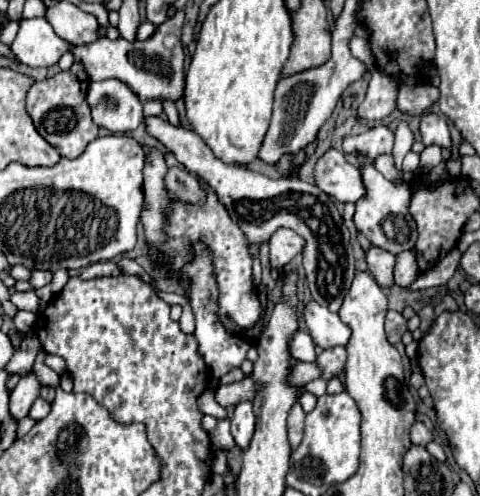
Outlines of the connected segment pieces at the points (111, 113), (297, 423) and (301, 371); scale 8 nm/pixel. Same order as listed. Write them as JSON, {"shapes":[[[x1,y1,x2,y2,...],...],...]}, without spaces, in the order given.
{"shapes":[[[119,79,89,83,87,103,93,121,111,133,135,131,145,117,139,97]],[[295,401,295,405,291,407,291,413,287,417,287,429,289,429,289,443,295,449,301,443,303,437,303,421,305,421,305,411,301,409,299,401]],[[315,361,313,363,295,363,295,365,291,365,289,385,297,387,297,389,303,389,309,381,319,379,319,377,321,377,319,365,315,365]]]}

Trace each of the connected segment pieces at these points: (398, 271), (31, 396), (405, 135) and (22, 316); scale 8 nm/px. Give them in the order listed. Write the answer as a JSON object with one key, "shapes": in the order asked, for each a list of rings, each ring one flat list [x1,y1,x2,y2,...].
{"shapes":[[[405,251,397,255,397,265,395,265,395,283,403,289,407,289,417,277,421,275,421,269,415,261,413,251]],[[29,373,27,377,23,377,17,383,17,387,9,395,9,409,11,409,11,417,15,417,15,421,27,417,33,401,39,397,39,389,41,389,41,385,33,373]],[[401,123,395,131,395,147,393,147,393,159,395,159,397,169,401,169,401,161,411,149,411,145,413,145,413,133,407,127,407,123]],[[19,311,19,313,15,315,15,319,13,319,17,331,21,331,21,333,25,333,25,335,35,329,35,321,37,321,37,315,31,313,31,311]]]}

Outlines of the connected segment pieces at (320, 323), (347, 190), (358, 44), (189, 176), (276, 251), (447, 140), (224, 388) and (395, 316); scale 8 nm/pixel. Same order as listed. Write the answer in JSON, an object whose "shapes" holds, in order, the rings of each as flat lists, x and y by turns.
{"shapes":[[[309,301,305,305,303,319,315,345,319,345,321,349,329,349,335,345,345,347,351,337,351,329,339,319,339,315,331,313,327,307,319,305,317,301]],[[329,149,315,165,315,183,321,191,335,197,341,203,359,201,367,193,361,177,361,169,347,163,341,151]],[[353,35,351,41,349,41,349,49,351,49,353,57,357,57,357,59,361,59,363,63,375,67,375,61,373,61,373,55,371,55,369,41,367,41,367,39,363,39,363,37,355,37,355,35]],[[169,167,165,173,165,185,169,195,177,197,179,201,189,203,201,203,203,201,203,189,193,173,189,173,183,167]],[[277,229,271,239,269,239,269,247,271,247,271,267,273,269,283,269,297,253,301,253,303,249,303,239,291,231,291,229]],[[427,113,421,119,421,137,423,145,439,145,441,149,451,149,451,133,447,119,435,113]],[[245,377,239,383,231,383,231,385,221,385,215,393,215,399,219,405,229,407,229,405,237,405,241,401,253,401,257,395,257,383,253,381,253,377]],[[389,311,387,321,385,321,385,331,387,331,387,339,391,343,397,343,401,335,407,331,407,319,397,311]]]}

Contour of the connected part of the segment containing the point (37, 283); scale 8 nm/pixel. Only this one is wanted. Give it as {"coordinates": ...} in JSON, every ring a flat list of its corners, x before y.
{"coordinates":[[31,271,29,285,31,285,33,289,39,289,39,287,43,287,43,285,51,283,51,277,53,277,53,273,51,273,51,271]]}

